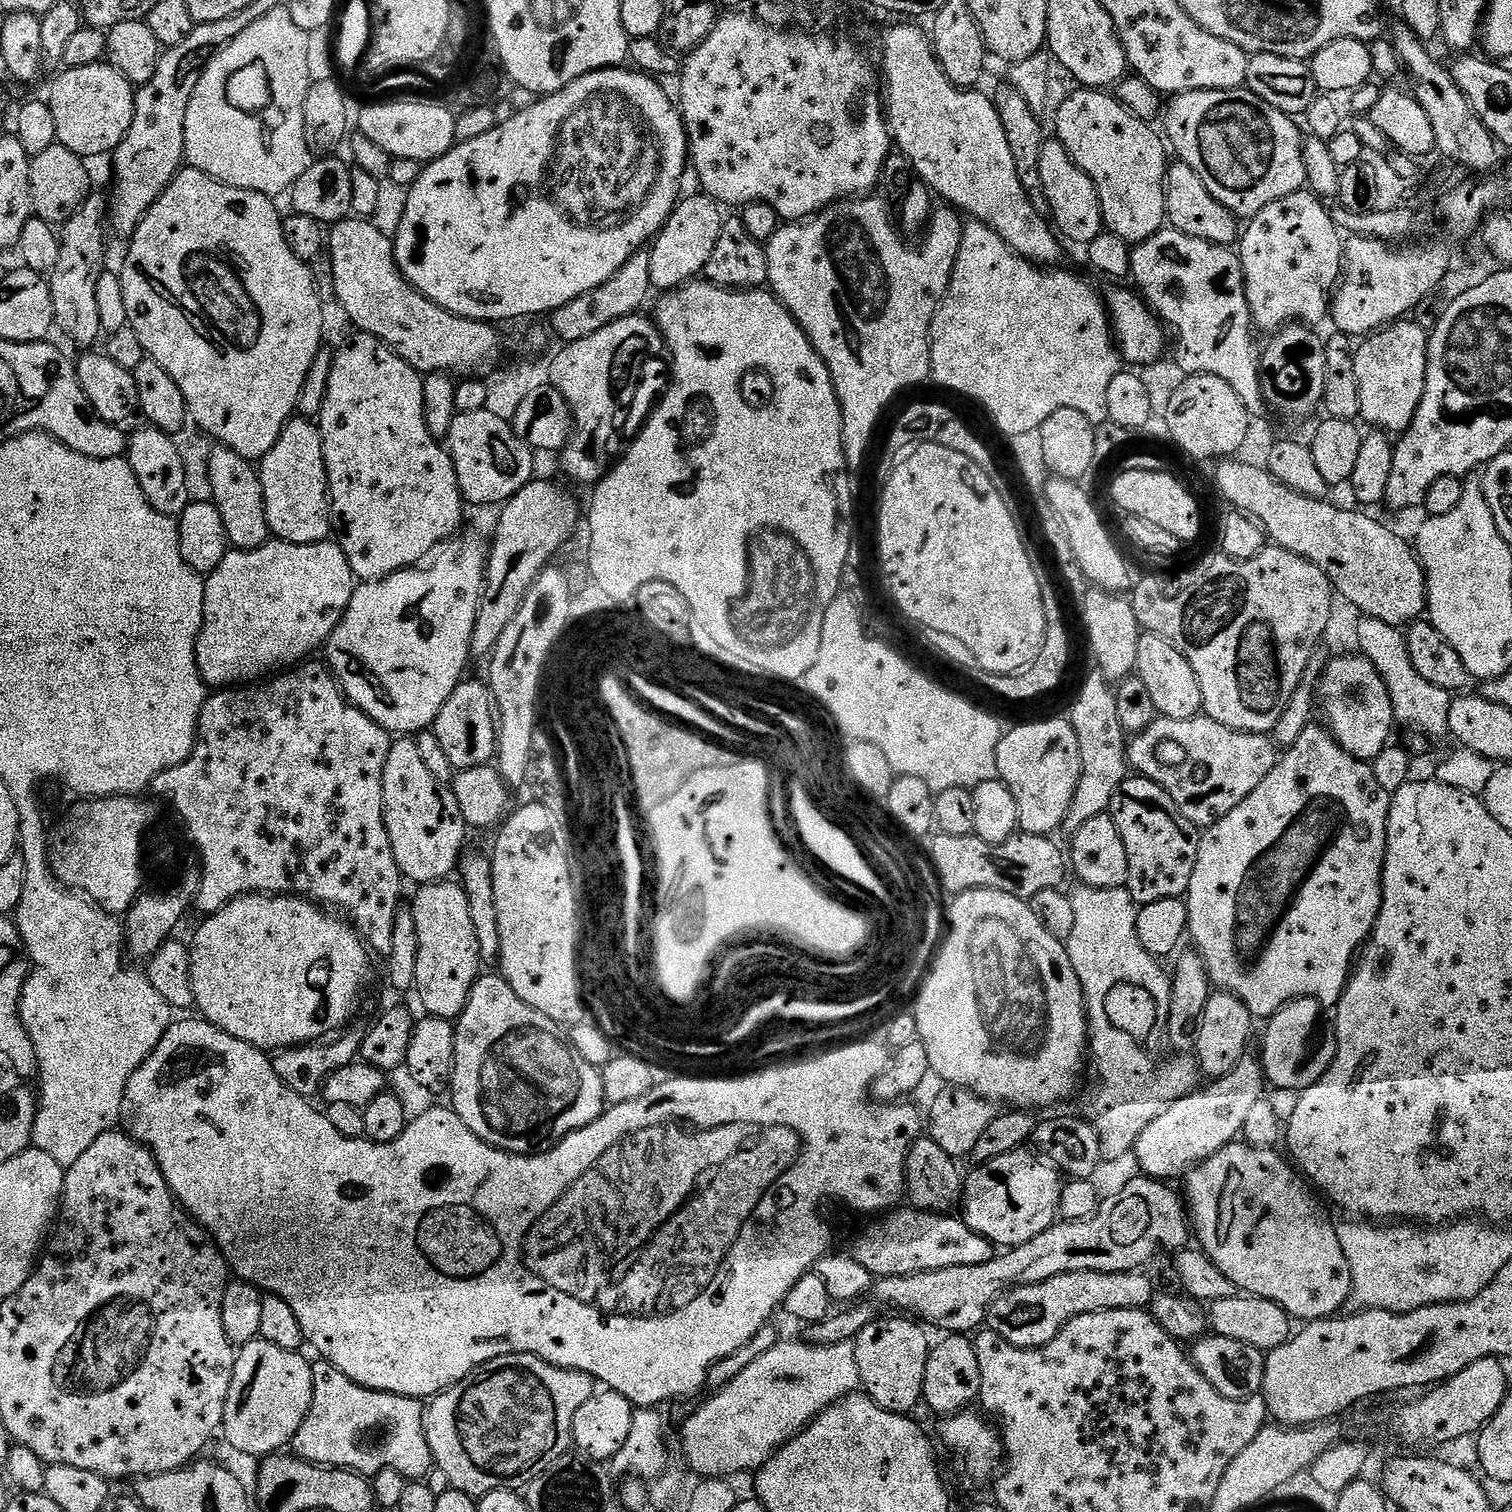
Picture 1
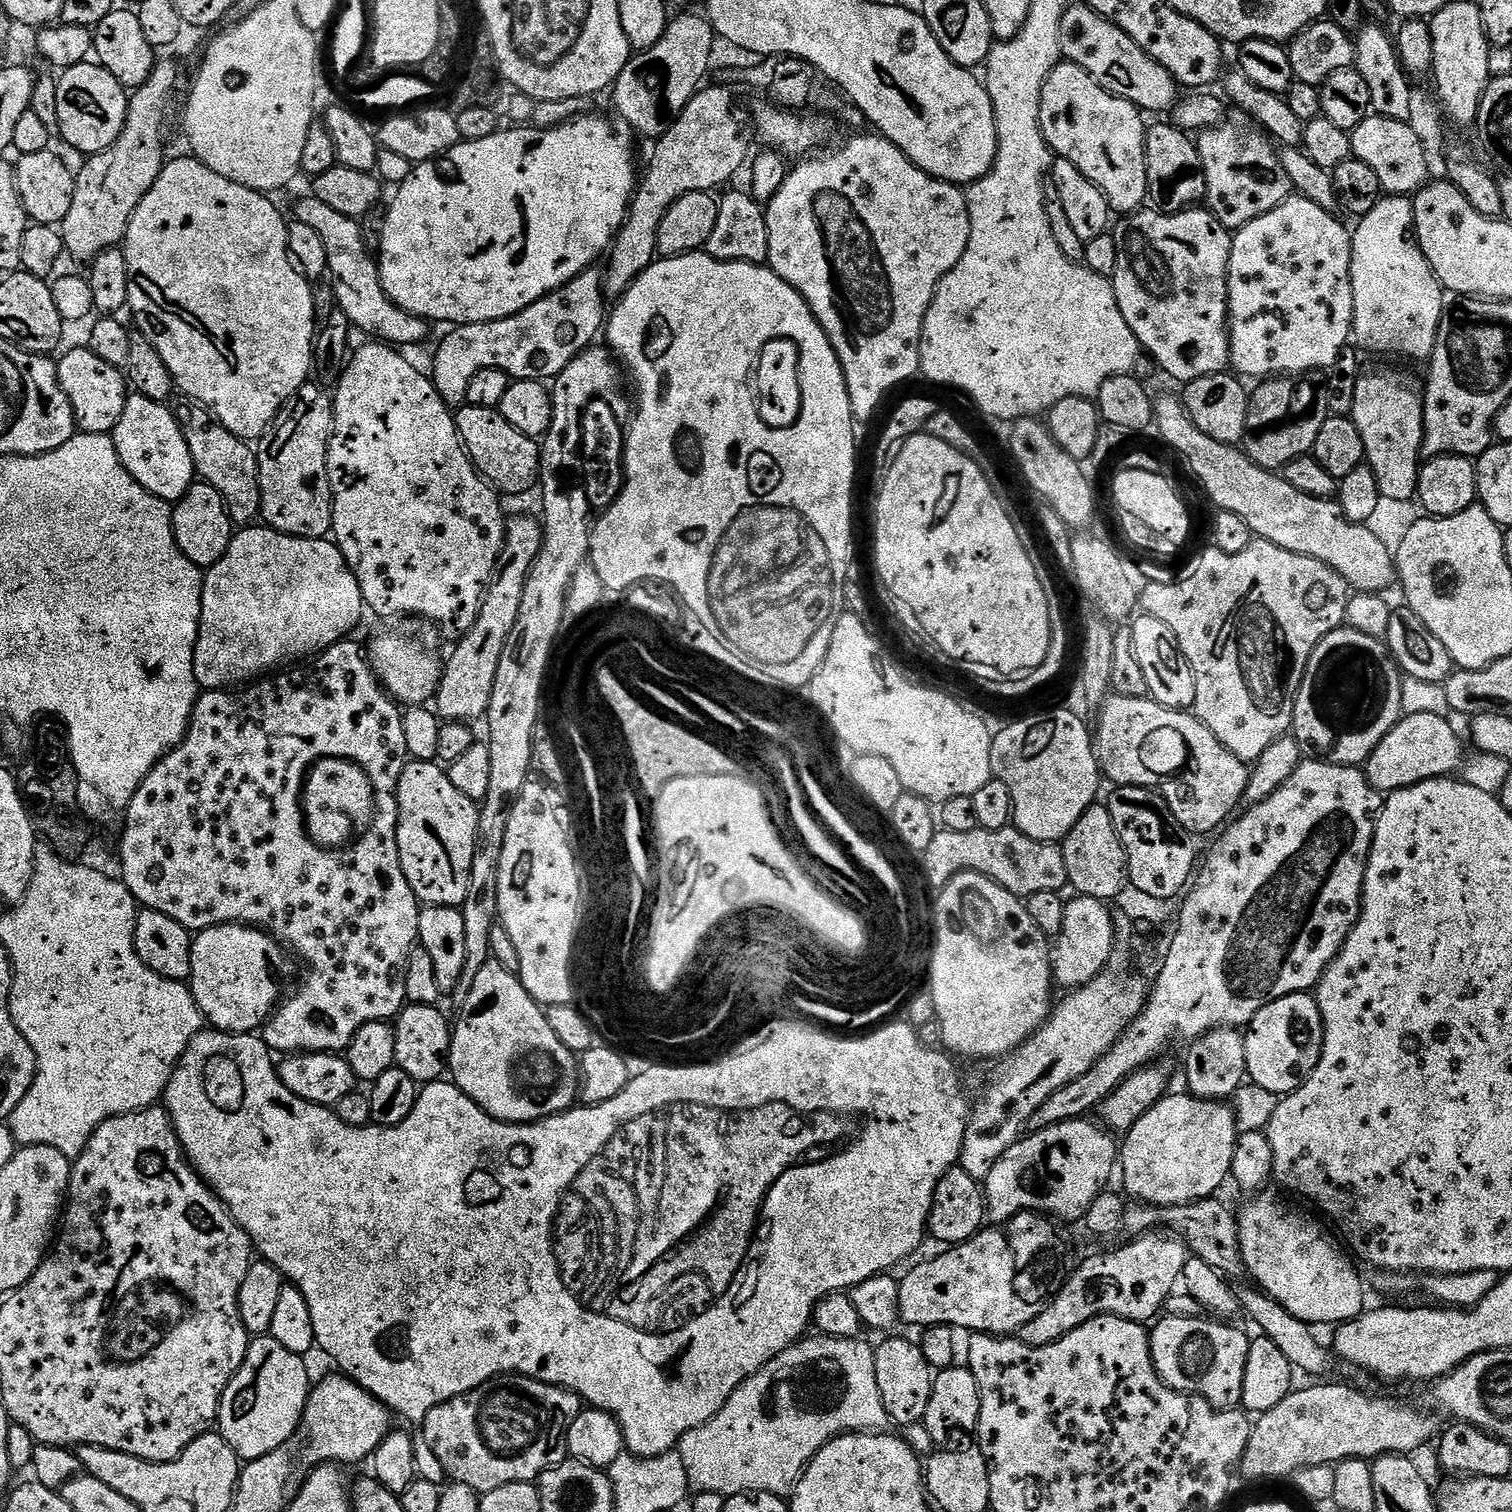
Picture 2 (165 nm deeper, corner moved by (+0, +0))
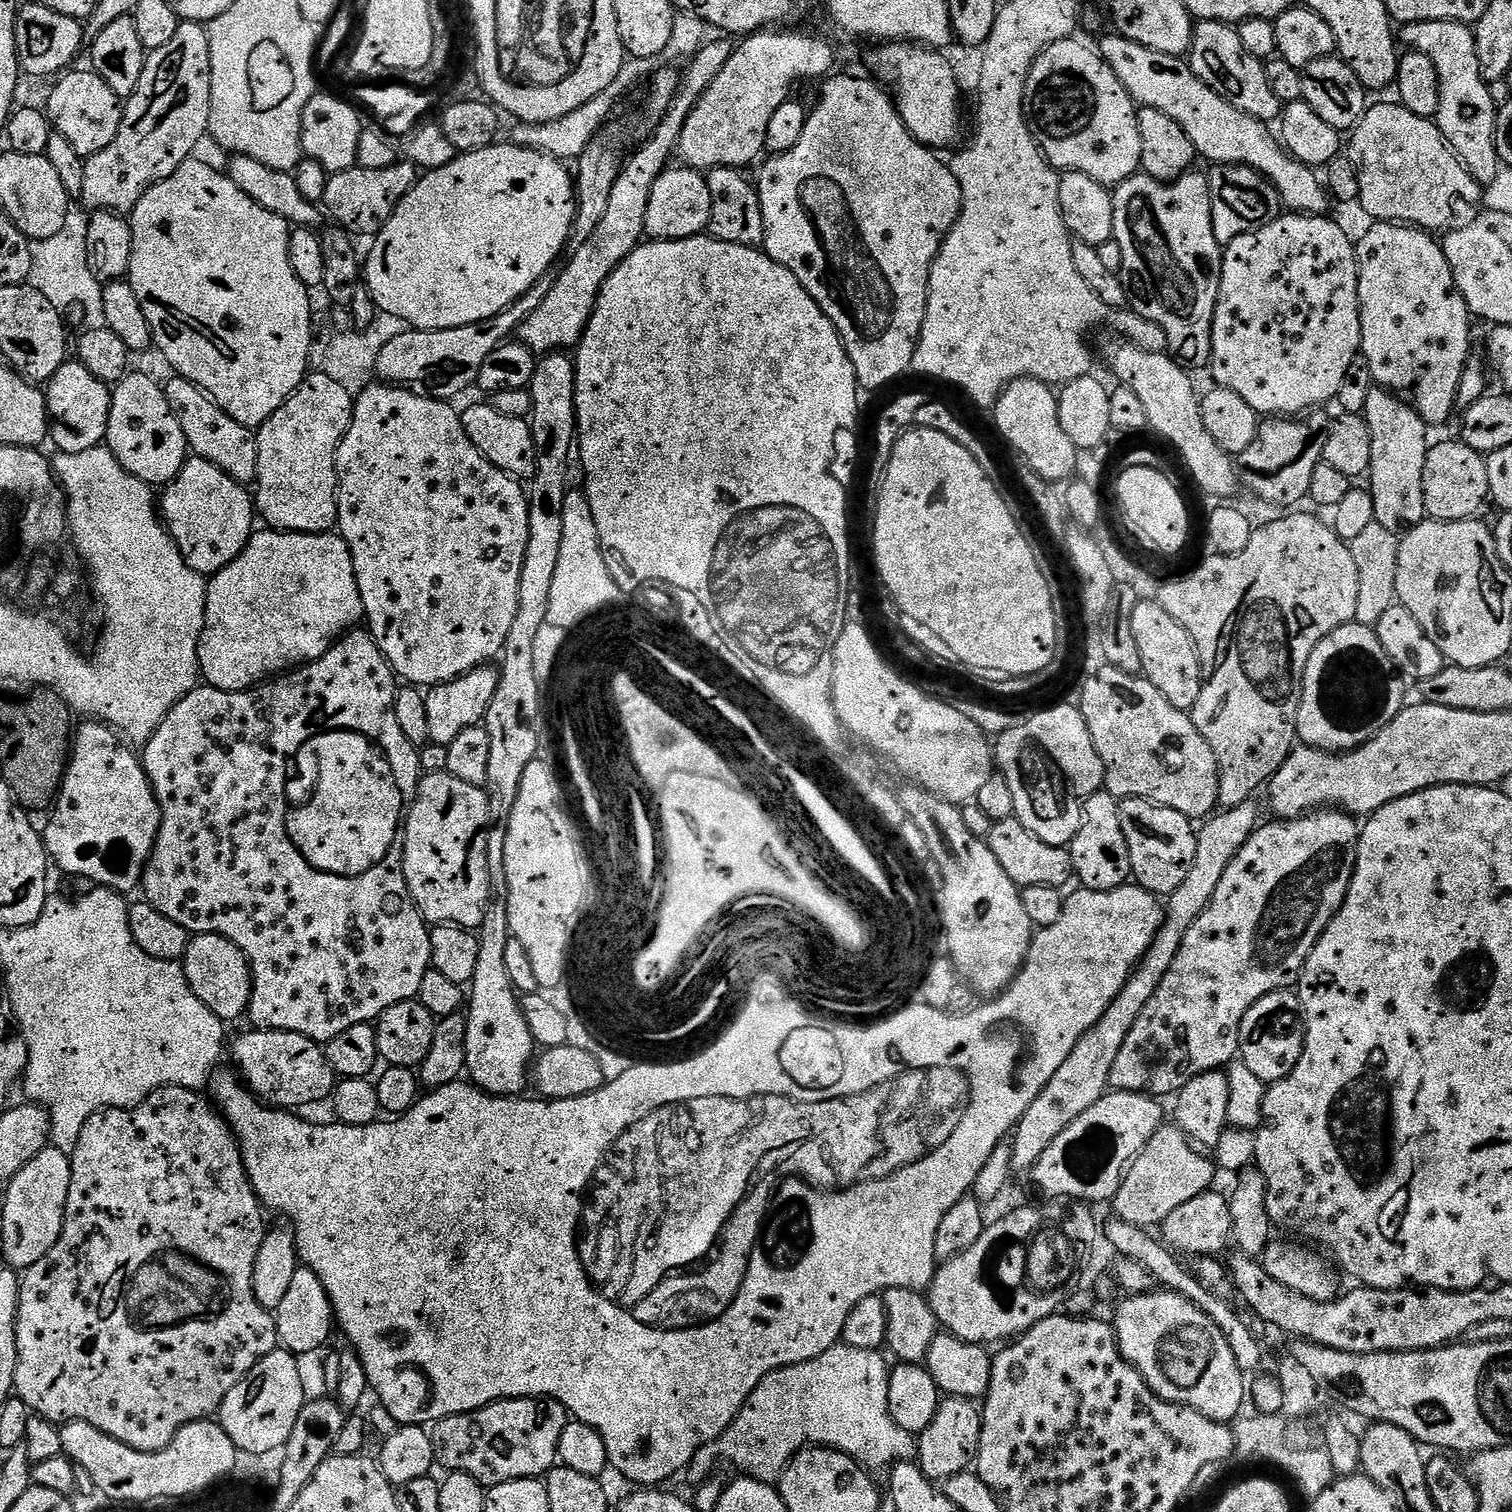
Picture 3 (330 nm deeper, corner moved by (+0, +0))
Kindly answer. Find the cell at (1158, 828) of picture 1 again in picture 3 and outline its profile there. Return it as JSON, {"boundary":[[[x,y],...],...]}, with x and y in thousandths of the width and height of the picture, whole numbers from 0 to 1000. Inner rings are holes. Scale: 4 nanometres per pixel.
{"boundary":[[[743,528],[741,529],[742,552],[747,560],[748,581],[753,587],[762,590],[765,594],[772,594],[784,583],[787,573],[790,573],[790,564],[792,563],[792,548],[786,540],[765,532],[762,529]]]}

